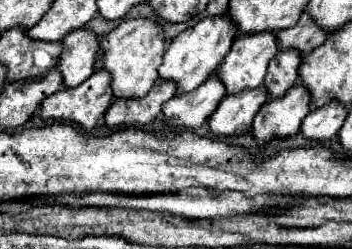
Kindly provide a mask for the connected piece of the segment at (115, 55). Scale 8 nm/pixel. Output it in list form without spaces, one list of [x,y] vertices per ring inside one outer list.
[[[124,19],[114,31],[102,37],[102,63],[100,67],[112,75],[114,97],[142,97],[158,79],[158,67],[166,51],[166,39],[162,27],[152,19]]]

